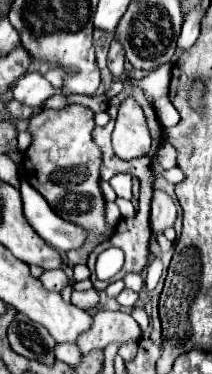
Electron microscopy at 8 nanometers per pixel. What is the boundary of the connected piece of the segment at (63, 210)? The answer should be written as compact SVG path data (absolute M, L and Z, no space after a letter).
M72 104L62 110L42 110L30 118L28 132L32 134L32 144L24 152L26 180L48 200L58 216L88 230L86 244L68 252L72 264L86 264L88 254L100 244L102 232L110 230L104 220L106 202L98 186L102 156L90 136L92 130L94 112L82 104Z

